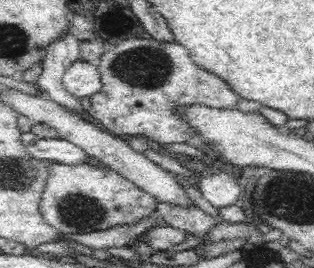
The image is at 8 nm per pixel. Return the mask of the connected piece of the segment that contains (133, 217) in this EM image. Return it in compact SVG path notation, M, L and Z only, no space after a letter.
M97 160L80 163L49 161L46 183L40 193L39 212L49 226L63 235L87 234L116 226L131 226L154 215L157 199L110 166L98 167Z

